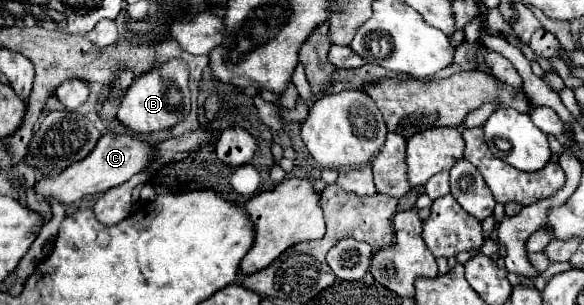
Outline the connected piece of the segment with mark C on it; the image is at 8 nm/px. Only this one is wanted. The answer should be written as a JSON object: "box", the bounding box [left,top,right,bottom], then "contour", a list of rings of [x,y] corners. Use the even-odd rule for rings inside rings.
{"box":[34,133,150,203],"contour":[[[106,133],[100,137],[100,141],[96,143],[96,147],[92,149],[92,153],[66,167],[62,173],[58,175],[48,175],[42,177],[40,181],[34,183],[34,193],[42,199],[46,199],[48,203],[52,199],[60,201],[60,203],[74,203],[86,195],[96,195],[96,193],[104,193],[124,181],[128,181],[132,175],[140,173],[146,167],[146,161],[150,159],[150,145],[146,141],[140,141],[136,137],[130,135],[116,135],[116,133]]]}

